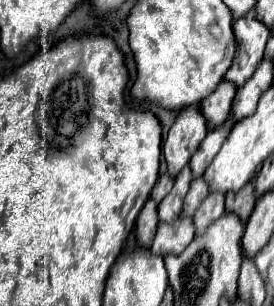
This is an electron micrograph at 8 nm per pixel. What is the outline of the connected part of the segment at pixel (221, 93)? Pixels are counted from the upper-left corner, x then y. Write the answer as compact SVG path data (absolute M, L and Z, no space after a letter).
M221 80L215 92L201 102L201 110L205 112L205 118L209 120L209 128L223 124L225 118L231 114L231 102L233 102L235 90L237 88L231 82Z

